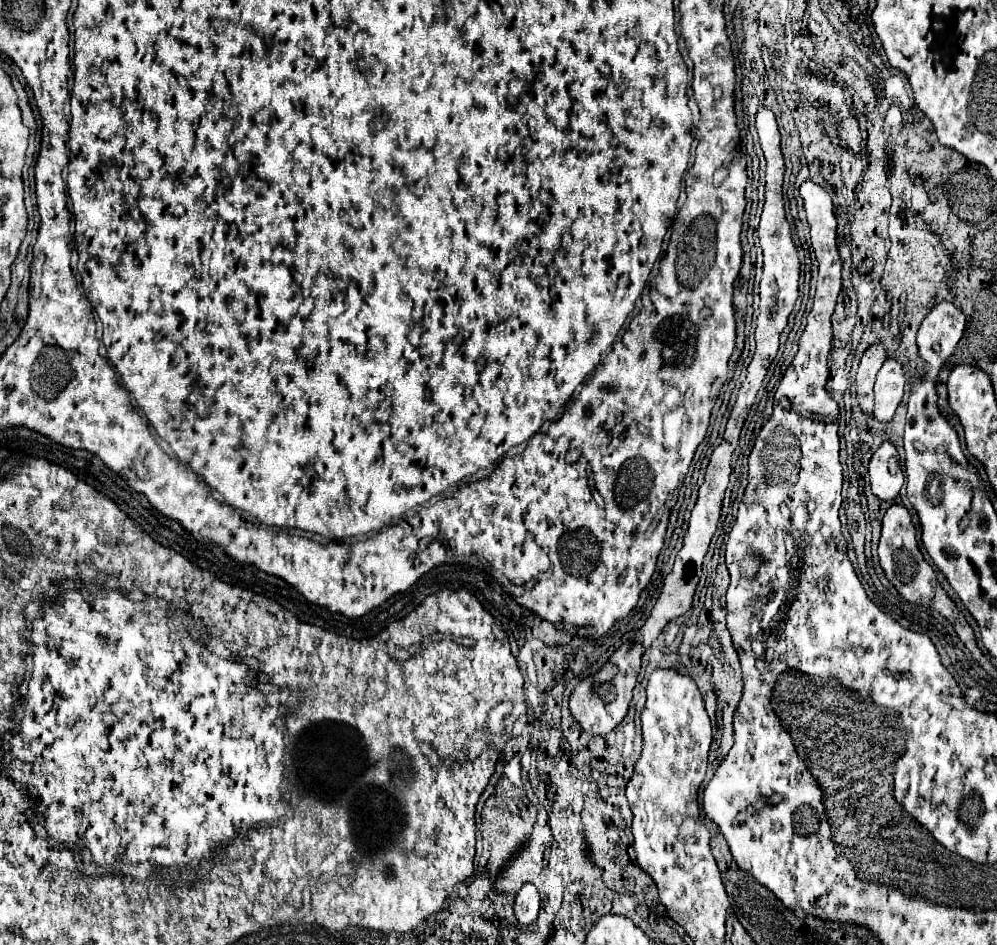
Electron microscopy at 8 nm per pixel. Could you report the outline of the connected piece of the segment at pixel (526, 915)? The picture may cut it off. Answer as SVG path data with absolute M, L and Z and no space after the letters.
M525 883L517 891L513 911L515 911L517 921L523 925L529 925L537 919L537 915L539 915L539 893L537 893L537 887L533 883Z

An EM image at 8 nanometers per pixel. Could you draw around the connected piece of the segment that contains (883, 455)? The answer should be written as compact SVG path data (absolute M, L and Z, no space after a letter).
M883 441L881 447L873 453L869 463L869 475L871 489L879 499L891 501L893 495L899 493L903 485L903 471L899 453L891 441Z

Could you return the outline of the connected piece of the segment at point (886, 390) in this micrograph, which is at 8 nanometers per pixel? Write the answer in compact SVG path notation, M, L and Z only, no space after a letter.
M887 359L877 373L875 381L875 407L873 415L881 423L891 423L897 405L901 403L905 387L903 369L895 359Z

